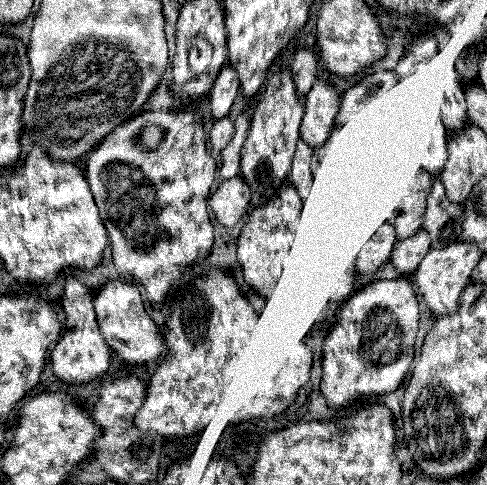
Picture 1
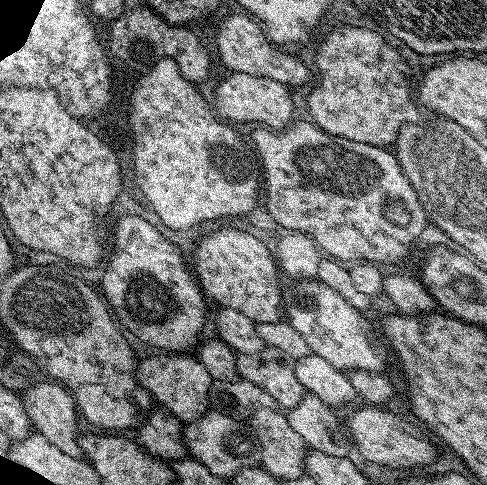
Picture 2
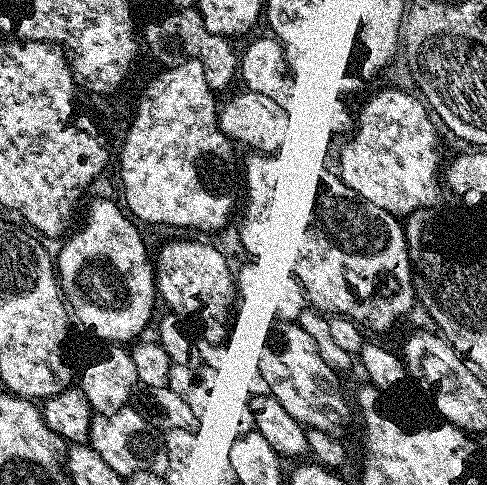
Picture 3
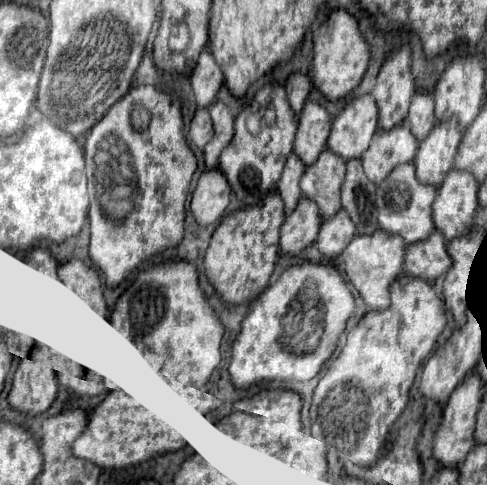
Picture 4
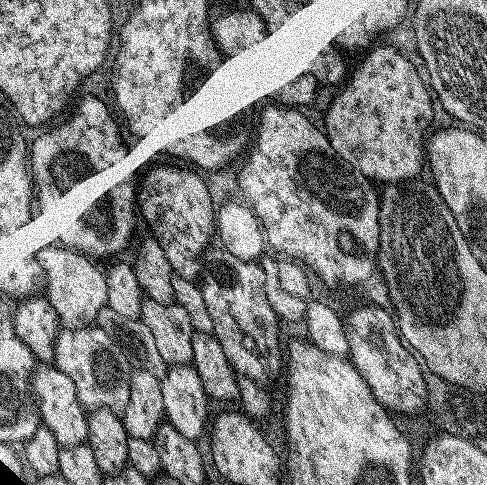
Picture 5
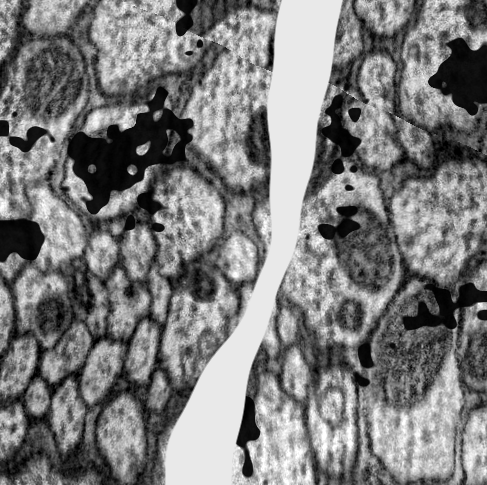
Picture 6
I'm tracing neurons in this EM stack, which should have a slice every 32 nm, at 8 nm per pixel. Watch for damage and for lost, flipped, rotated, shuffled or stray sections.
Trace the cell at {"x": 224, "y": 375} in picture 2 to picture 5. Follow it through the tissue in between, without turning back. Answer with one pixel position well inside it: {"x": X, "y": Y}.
{"x": 124, "y": 296}

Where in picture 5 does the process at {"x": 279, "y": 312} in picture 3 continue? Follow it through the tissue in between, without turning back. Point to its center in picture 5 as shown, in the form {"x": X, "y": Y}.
{"x": 240, "y": 231}

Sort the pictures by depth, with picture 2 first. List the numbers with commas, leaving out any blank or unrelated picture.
2, 1, 3, 6, 4, 5

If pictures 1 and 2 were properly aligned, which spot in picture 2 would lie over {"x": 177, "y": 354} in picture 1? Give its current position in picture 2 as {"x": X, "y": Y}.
{"x": 208, "y": 126}

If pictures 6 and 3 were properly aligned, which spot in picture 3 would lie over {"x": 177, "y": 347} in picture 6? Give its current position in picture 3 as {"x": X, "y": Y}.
{"x": 305, "y": 404}

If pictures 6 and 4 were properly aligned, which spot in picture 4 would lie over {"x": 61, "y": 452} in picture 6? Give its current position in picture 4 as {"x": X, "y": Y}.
{"x": 407, "y": 53}

